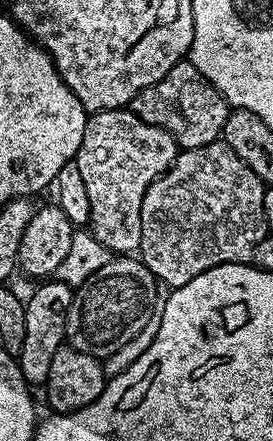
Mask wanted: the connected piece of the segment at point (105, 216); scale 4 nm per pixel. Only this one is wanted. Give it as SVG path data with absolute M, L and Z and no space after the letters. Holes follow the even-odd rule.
M131 110L96 112L85 126L73 163L81 170L81 182L89 194L90 235L111 254L135 254L141 242L141 202L145 190L171 167L177 155L176 137L147 124ZM167 152L167 156L159 156Z

